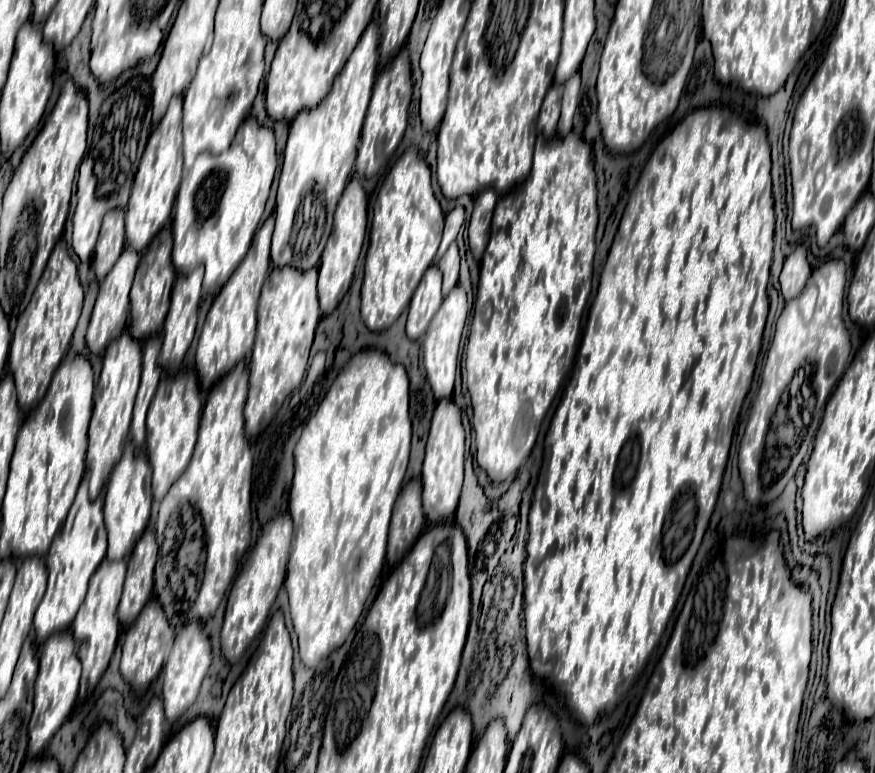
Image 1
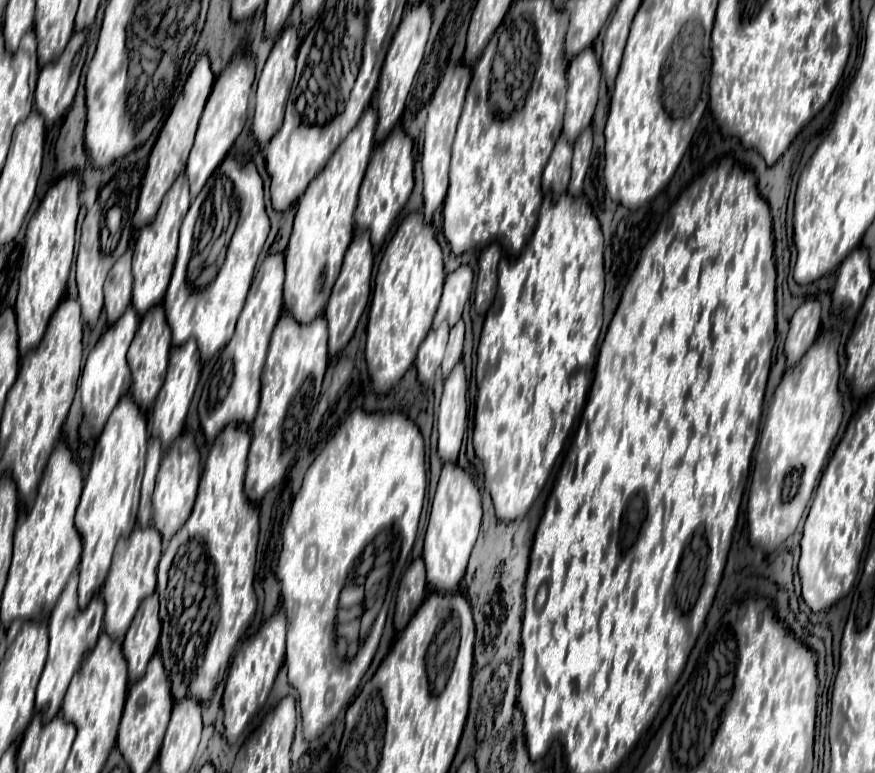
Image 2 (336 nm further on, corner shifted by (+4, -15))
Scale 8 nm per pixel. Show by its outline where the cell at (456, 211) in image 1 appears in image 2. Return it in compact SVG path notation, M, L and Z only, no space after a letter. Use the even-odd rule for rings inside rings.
M460 265L456 271L446 275L442 299L434 317L434 327L438 327L444 319L454 325L462 317L464 303L468 301L472 291L472 269L468 265Z

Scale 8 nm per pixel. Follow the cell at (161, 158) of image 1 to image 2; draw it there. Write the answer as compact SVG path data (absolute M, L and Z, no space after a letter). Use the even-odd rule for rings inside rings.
M184 173L178 175L176 183L168 189L168 195L164 195L164 203L160 203L160 211L156 213L156 219L148 225L144 225L138 233L134 255L132 255L132 275L134 275L134 291L132 291L132 307L138 311L138 315L144 315L150 307L160 305L172 275L174 259L176 259L176 247L178 247L178 229L180 223L188 211L190 195L188 195L188 179Z

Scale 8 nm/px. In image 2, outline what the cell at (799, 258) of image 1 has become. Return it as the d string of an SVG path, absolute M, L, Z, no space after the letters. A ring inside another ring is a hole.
M804 301L790 319L790 331L786 337L786 367L794 365L806 349L812 345L820 331L820 303L818 301Z

